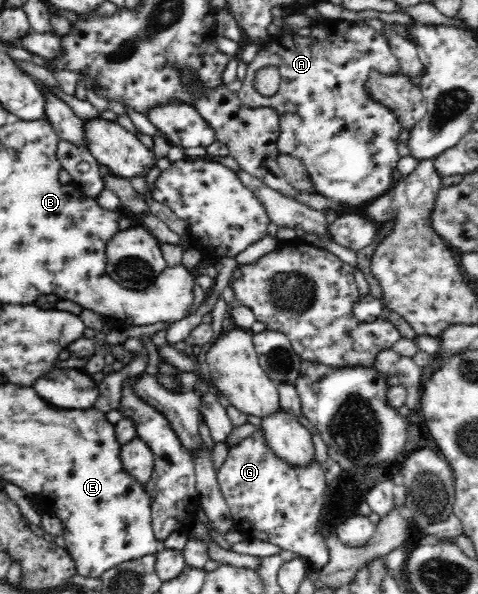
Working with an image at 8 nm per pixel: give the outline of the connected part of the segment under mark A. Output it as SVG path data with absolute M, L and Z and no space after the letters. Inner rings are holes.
M323 18L309 26L311 34L308 37L294 34L262 43L253 60L247 64L237 96L250 109L272 108L278 114L281 132L277 138L277 149L284 155L299 158L317 193L347 207L365 205L394 186L392 171L397 169L400 161L397 142L404 128L387 107L369 97L364 84L372 70L377 69L382 74L401 74L398 59L390 52L390 44L384 33L367 25ZM268 65L278 68L282 81L278 91L266 97L254 87L254 77L258 69Z

